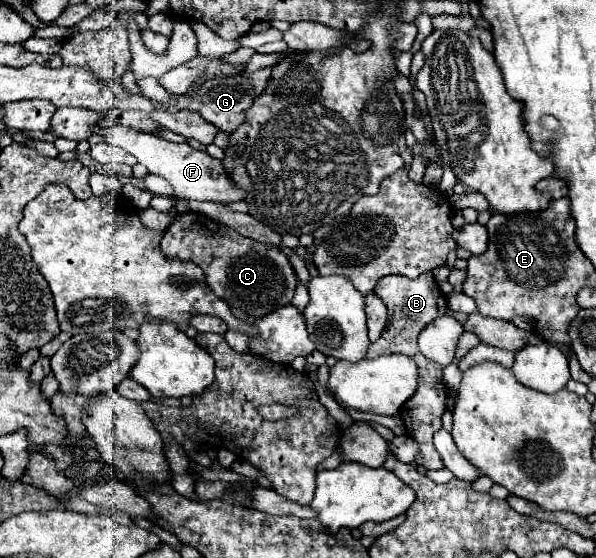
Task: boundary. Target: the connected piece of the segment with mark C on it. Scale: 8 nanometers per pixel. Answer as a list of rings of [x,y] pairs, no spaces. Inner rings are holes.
[[[184,212],[174,218],[162,238],[164,254],[180,260],[190,260],[204,270],[212,292],[230,308],[242,308],[250,318],[262,318],[276,308],[292,302],[296,288],[296,272],[278,246],[262,244],[240,236],[228,226],[218,226],[200,212]]]

